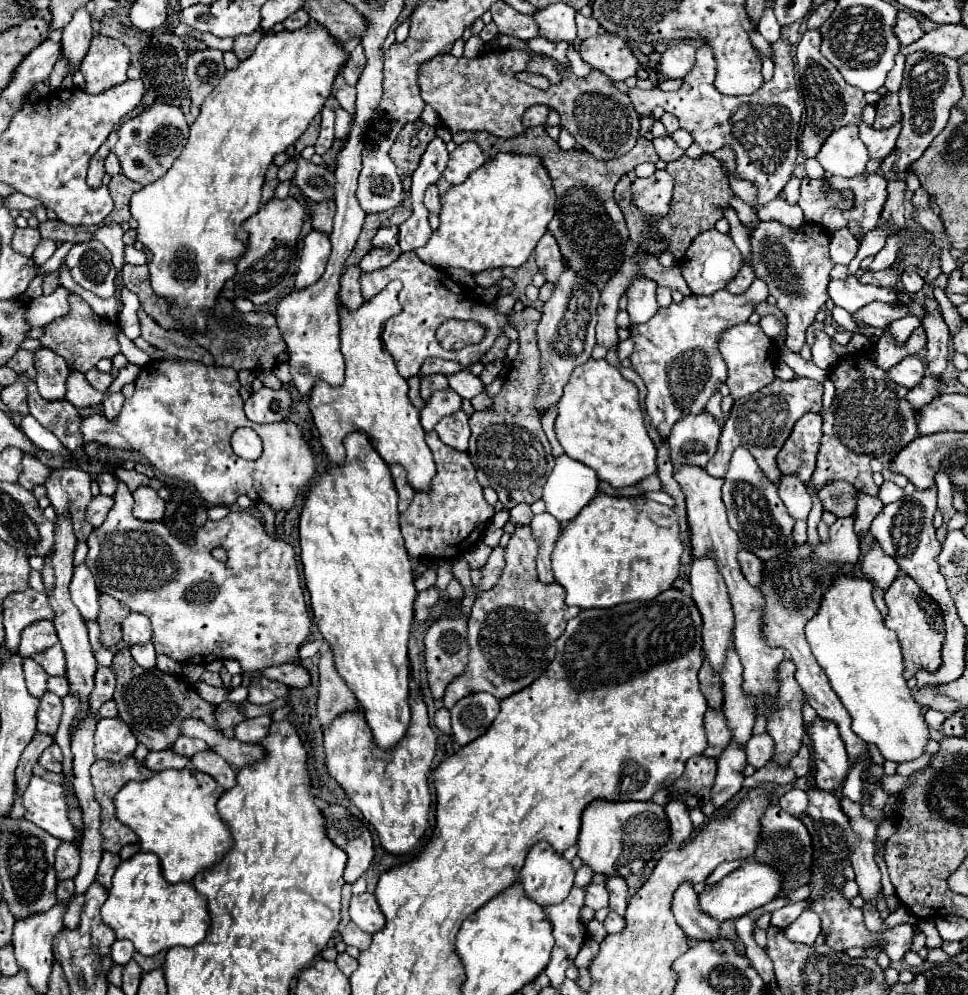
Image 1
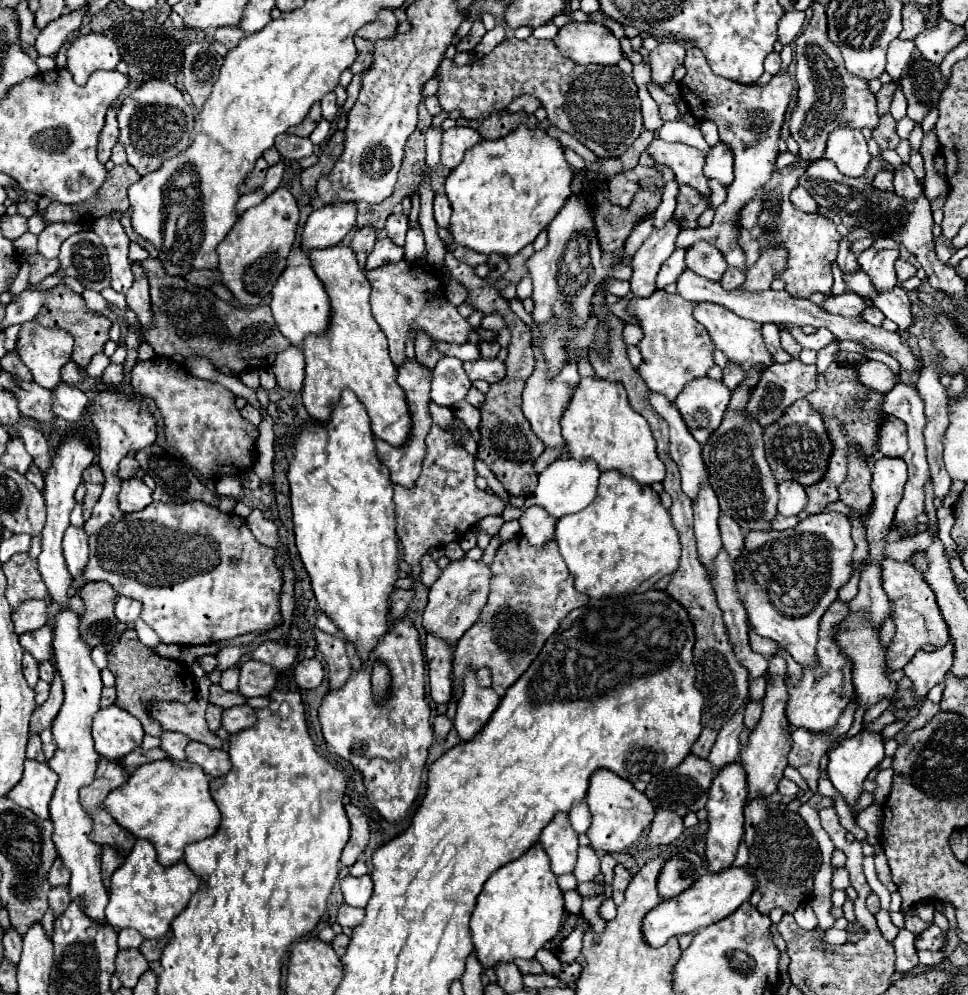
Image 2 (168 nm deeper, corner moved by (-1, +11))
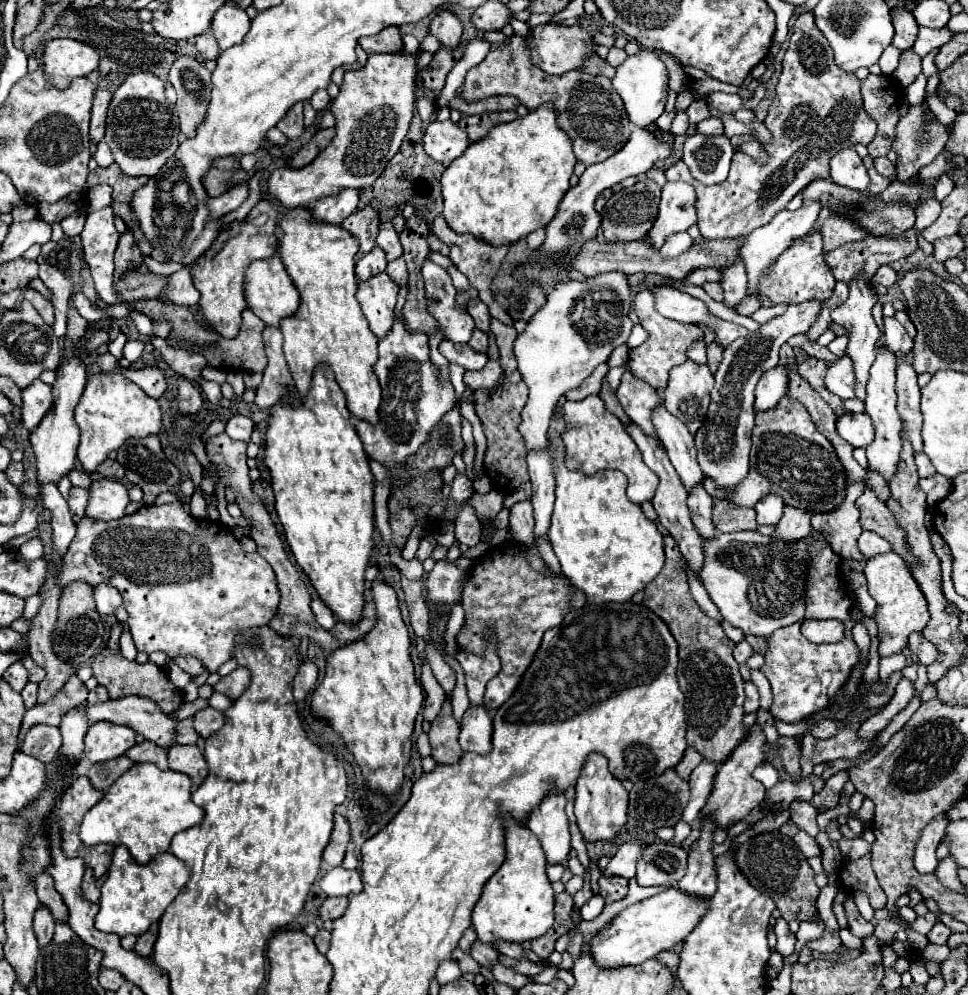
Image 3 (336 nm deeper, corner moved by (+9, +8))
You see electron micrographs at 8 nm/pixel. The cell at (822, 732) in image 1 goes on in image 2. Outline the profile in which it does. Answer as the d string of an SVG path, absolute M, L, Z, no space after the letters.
M836 600L836 604L832 604L832 608L828 608L828 612L820 618L816 668L802 666L802 678L796 686L790 684L788 674L784 676L784 682L788 688L786 718L790 720L790 726L794 726L794 728L808 728L812 732L830 730L854 694L852 676L848 676L848 672L850 672L848 660L844 660L844 656L840 656L840 648L836 648L836 644L832 644L832 632L836 632L836 628L840 628L840 620L844 620L844 616L848 616L848 612L850 612L848 604L842 600Z

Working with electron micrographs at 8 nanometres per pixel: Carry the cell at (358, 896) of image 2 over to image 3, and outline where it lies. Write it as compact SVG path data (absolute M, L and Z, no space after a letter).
M334 867L320 879L320 887L328 897L348 897L362 891L362 881L358 871Z

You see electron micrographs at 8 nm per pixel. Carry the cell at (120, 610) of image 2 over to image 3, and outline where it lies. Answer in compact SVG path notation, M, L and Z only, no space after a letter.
M110 585L94 587L94 599L100 615L114 615L114 611L122 607L122 595Z

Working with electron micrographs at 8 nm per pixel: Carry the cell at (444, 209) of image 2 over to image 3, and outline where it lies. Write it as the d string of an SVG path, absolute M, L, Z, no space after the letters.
M436 217L436 219L430 223L430 233L434 233L438 239L442 239L442 241L450 247L450 259L452 259L454 265L470 279L472 287L478 289L480 299L482 299L482 301L488 305L488 309L490 309L490 315L506 323L506 319L510 319L510 315L506 313L506 309L504 309L502 305L498 305L498 301L494 299L494 295L492 295L492 291L490 291L490 285L492 285L492 279L496 277L496 273L500 271L500 265L502 265L502 259L504 259L508 247L490 247L488 243L478 243L478 239L474 239L474 235L460 235L460 233L454 233L454 231L446 225L444 217Z

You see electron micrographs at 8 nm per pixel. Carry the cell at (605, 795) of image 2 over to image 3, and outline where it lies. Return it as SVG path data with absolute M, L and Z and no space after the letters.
M588 755L582 765L578 783L576 783L576 819L584 841L612 841L616 839L628 823L628 791L622 783L608 771L608 763L602 755Z

